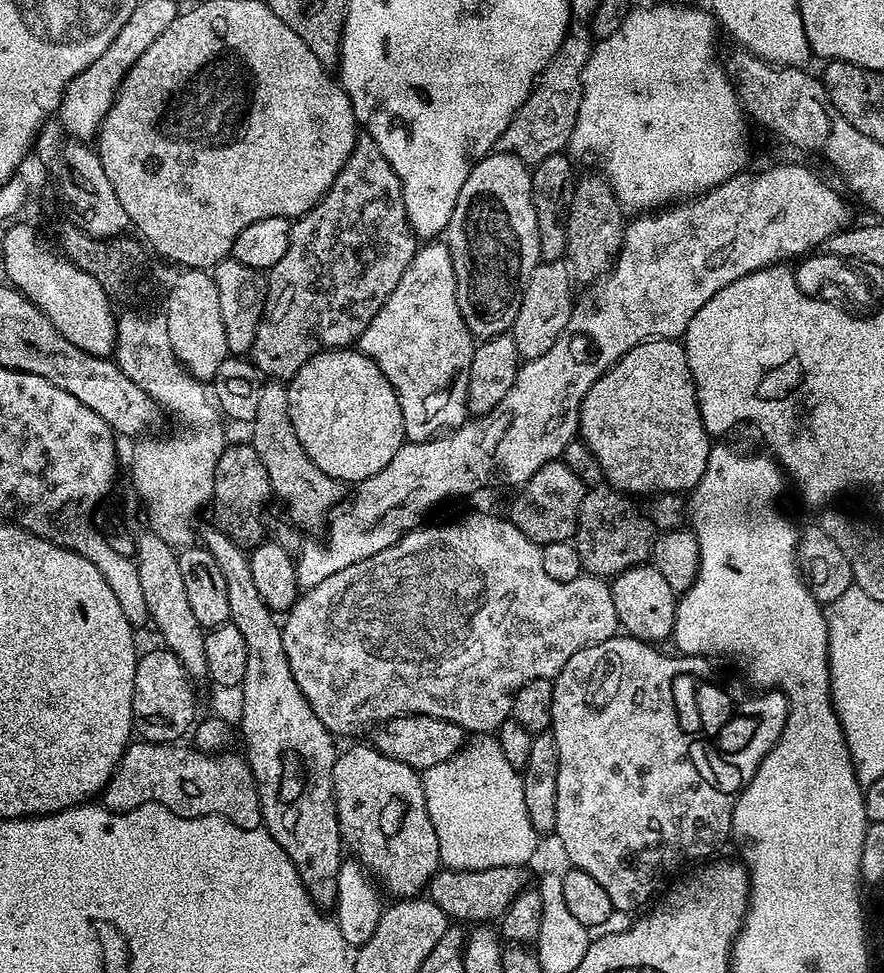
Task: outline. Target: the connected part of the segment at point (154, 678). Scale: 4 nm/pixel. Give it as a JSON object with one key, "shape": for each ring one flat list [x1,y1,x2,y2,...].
{"shape":[[157,646,153,652,148,652,145,656,143,653,137,659,134,670,132,723,141,741,170,744,184,738,187,732,189,735,197,719,196,696,192,693,192,684,193,677,188,675,180,659,163,646]]}

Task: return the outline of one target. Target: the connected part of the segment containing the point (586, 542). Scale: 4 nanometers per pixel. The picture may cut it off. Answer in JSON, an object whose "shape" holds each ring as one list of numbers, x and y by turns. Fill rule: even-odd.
{"shape":[[607,483,597,484,585,491,580,503,574,543,587,575,615,578,621,572,647,565,651,561,658,529,647,511,639,508,635,502,631,495,618,492]]}

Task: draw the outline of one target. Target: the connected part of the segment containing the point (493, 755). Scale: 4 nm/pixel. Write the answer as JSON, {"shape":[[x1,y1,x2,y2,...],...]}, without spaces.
{"shape":[[480,734,469,739,460,751,454,753,446,762,438,762,434,766,423,769,422,779,424,782,424,793,426,794,426,810,430,814,430,822,434,822,434,834,438,834,438,850,440,851,440,862,444,868,456,868,457,870,490,870,494,866,517,866,527,865,527,860,536,852,536,840,538,833,530,822,530,814,526,814,526,794,522,794,523,775,502,755,502,746,496,741,495,735]]}

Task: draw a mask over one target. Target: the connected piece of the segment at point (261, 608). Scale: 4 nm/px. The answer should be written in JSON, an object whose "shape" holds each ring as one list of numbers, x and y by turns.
{"shape":[[219,530,206,533,204,540,202,536,202,544,203,547,210,550,210,554,214,554,214,562,218,562,218,566,222,569,222,574,226,577,226,588,230,594,230,622,234,626,238,626,238,630,242,633,242,638,246,638,246,650,248,651,246,674,244,675,243,684,238,689,238,695,240,695,240,728,238,724,238,732,239,735,240,732,244,735,244,744,248,747,246,759,256,779,256,789,260,795,260,818,263,827,274,838,274,842,278,842,278,846,282,846,282,850,286,850,286,854,291,858,298,874,302,878,302,886,312,895,312,901,316,903,317,908,321,910,335,909,336,895,338,894,338,874,342,863,342,855,340,856,340,848,342,852,342,841,340,839,340,823,336,817,336,799,332,793,332,775,334,774,334,766,336,765,338,755,338,748,332,745,332,740,334,740,333,733,329,732,327,726,320,721,318,714,314,714,314,710,310,706,310,702,306,702,306,698,302,694,298,682,294,682,294,674,290,670,290,662,286,658,284,634,281,625,278,623,274,613,266,606,266,602,262,602,262,594,258,594,258,589,254,586,254,574,250,574,249,553,241,548,239,544,235,544,228,535]]}

